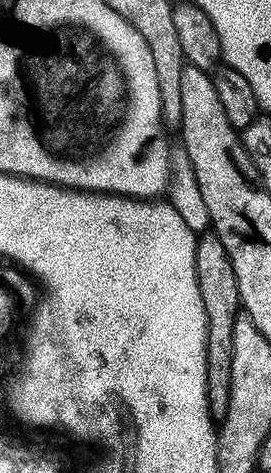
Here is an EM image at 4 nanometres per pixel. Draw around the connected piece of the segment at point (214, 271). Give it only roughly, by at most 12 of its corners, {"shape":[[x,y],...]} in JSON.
{"shape":[[212,230],[197,237],[206,319],[206,397],[220,422],[232,398],[232,326],[242,299]]}

